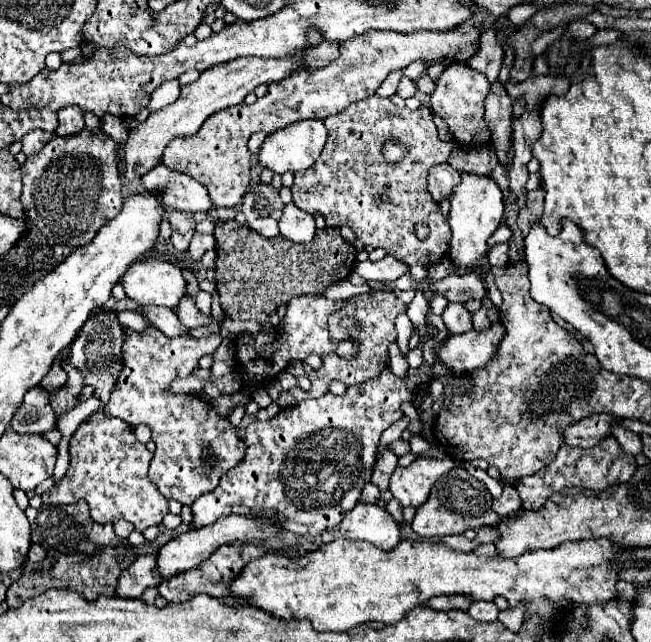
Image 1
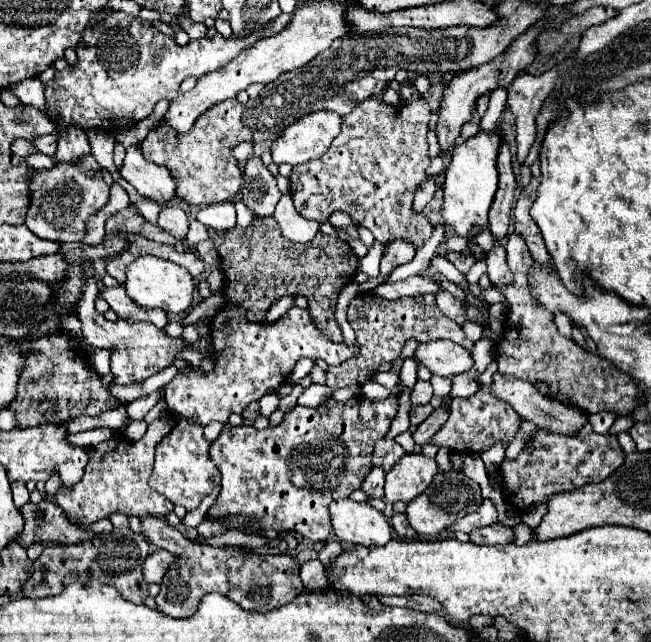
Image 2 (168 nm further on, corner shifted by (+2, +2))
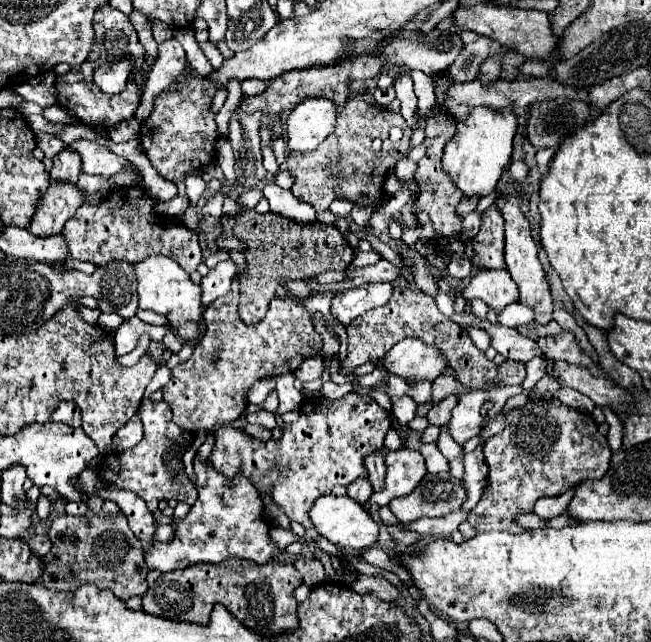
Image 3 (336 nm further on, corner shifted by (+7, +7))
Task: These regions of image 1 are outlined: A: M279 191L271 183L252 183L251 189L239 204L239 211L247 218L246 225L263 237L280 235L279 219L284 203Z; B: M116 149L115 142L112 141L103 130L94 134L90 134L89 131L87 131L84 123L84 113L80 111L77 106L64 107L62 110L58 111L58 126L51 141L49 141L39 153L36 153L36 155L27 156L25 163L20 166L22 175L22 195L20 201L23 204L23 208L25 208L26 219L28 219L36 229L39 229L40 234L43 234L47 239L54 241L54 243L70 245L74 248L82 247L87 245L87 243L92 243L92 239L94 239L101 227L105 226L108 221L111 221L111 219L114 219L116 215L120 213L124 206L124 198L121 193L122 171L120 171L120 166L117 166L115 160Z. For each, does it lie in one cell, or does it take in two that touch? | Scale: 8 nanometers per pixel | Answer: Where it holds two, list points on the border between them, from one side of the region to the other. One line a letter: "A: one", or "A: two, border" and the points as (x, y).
A: one
B: two, border (85, 128), (80, 133), (67, 137), (54, 134)

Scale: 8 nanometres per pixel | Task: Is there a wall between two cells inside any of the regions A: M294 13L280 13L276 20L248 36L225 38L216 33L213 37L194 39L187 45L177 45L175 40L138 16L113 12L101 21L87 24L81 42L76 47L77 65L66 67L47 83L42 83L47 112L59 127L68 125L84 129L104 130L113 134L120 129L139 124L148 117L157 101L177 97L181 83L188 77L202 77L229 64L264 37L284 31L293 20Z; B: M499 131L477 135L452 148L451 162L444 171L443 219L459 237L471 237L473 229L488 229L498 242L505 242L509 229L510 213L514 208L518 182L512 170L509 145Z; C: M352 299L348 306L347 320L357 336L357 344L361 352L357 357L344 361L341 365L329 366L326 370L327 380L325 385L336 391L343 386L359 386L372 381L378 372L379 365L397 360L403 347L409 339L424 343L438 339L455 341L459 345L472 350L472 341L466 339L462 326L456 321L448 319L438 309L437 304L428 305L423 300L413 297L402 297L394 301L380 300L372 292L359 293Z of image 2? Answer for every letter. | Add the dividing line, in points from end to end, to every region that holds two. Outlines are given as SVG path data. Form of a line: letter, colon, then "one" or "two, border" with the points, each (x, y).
A: one
B: two, border (502, 137), (495, 160), (497, 188), (488, 210), (488, 228)
C: one

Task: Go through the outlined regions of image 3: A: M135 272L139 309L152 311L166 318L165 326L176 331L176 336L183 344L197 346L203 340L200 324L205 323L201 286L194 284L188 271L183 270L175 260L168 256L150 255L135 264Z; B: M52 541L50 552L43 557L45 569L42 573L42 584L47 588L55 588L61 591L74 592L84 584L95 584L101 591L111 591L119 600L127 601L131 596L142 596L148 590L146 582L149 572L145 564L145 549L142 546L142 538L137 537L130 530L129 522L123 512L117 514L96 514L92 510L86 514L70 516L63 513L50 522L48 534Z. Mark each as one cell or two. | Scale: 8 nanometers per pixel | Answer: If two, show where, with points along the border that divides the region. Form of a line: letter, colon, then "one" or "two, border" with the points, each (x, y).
A: one
B: one

